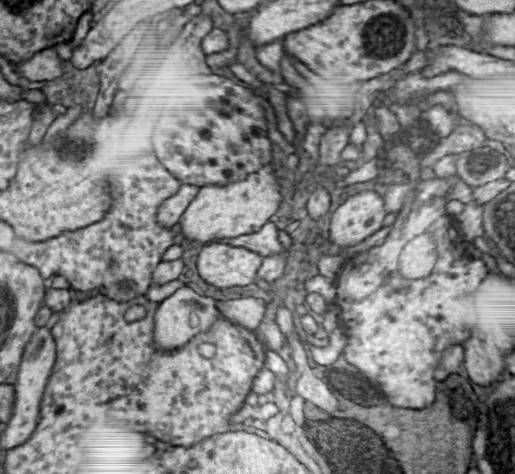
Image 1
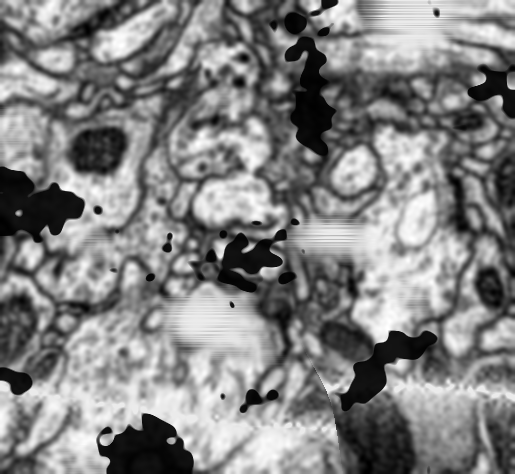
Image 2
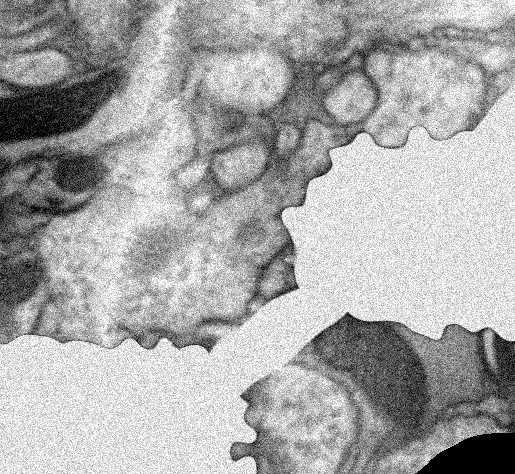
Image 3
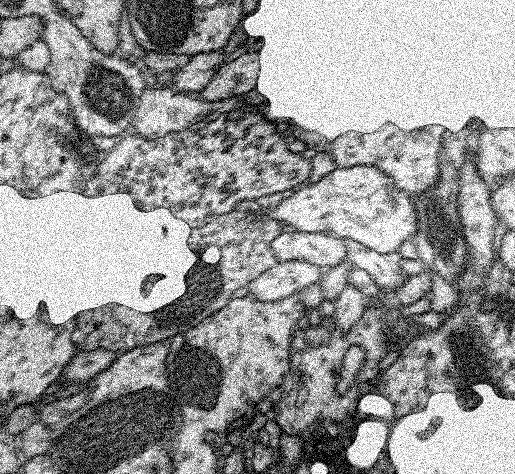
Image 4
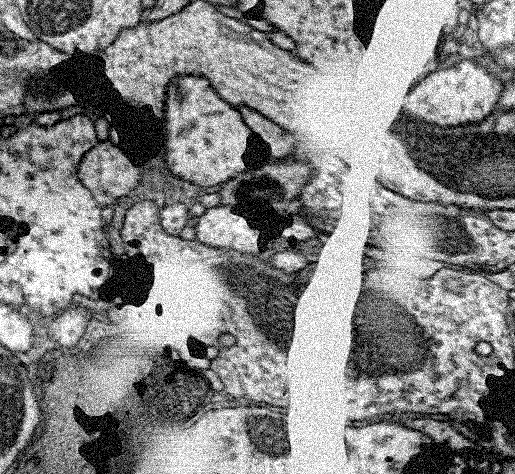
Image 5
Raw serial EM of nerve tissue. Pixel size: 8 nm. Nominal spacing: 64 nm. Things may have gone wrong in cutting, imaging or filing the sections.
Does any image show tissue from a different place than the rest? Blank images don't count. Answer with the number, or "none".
4

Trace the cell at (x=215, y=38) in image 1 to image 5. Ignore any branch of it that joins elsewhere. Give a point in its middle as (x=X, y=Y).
(x=170, y=2)

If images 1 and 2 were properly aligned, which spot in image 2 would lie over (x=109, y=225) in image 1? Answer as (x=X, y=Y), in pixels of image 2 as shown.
(x=127, y=231)

